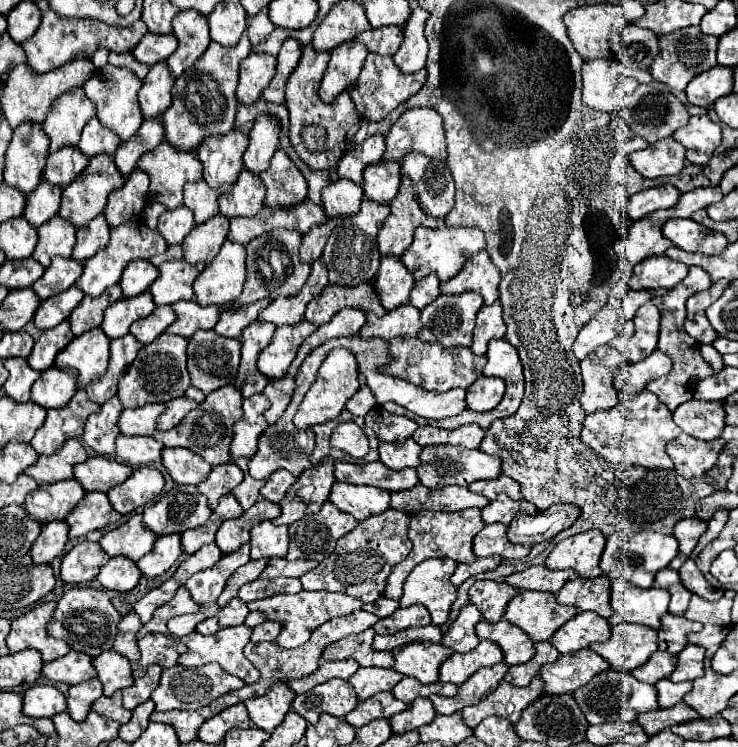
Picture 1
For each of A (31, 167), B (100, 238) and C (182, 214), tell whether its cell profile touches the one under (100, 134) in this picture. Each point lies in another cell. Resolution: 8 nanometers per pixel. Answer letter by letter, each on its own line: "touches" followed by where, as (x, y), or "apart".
A: apart
B: apart
C: apart

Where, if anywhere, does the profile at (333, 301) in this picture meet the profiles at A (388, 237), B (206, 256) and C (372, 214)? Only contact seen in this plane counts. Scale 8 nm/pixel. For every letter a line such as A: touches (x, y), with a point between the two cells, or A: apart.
A: apart
B: apart
C: touches (350, 286)

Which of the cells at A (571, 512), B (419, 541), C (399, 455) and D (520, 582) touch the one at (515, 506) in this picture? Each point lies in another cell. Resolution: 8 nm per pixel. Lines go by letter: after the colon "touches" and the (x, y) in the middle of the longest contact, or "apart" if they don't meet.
A: touches (521, 512)
B: touches (481, 517)
C: apart
D: apart

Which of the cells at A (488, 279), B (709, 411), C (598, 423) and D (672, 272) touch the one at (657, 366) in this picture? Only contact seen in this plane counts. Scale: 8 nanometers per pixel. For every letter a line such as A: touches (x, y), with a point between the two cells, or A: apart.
A: apart
B: apart
C: touches (630, 392)
D: apart

